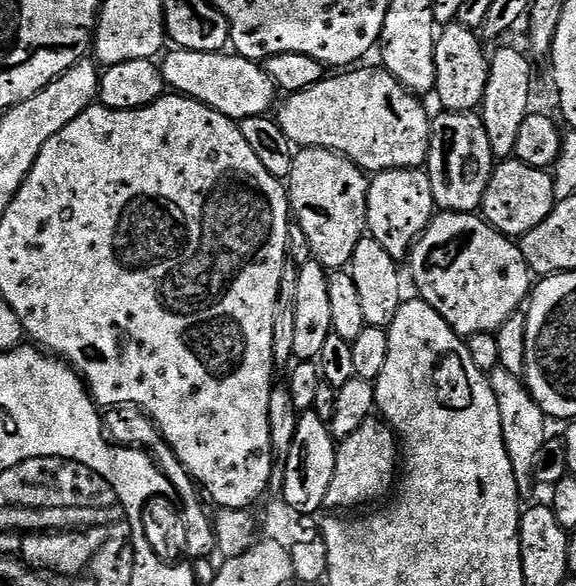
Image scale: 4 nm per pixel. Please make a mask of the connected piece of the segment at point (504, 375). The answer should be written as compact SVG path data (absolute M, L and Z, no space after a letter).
M497 366L488 375L492 393L496 393L496 405L500 405L500 429L504 437L504 449L508 449L508 461L512 461L512 473L518 482L519 496L526 497L536 487L534 466L540 445L548 438L548 416L540 409L532 393L526 388L522 375L513 375L508 369Z

